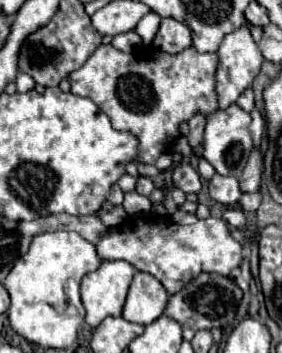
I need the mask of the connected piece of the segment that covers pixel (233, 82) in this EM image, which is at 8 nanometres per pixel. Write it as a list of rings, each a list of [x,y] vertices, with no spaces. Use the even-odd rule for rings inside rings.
[[[241,25],[237,31],[223,39],[219,51],[219,65],[215,73],[215,91],[219,109],[227,109],[237,101],[237,97],[251,87],[253,79],[259,75],[263,55],[257,49],[249,29]]]

